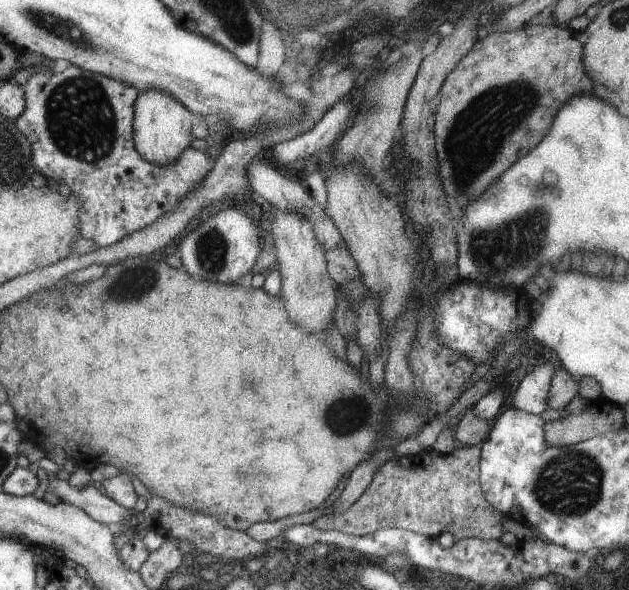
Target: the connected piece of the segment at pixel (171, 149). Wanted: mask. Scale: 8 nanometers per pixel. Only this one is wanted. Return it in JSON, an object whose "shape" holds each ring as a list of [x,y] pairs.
{"shape":[[[146,90],[139,92],[139,97],[135,101],[134,109],[134,142],[135,150],[150,163],[163,166],[174,163],[180,157],[183,150],[190,147],[190,127],[192,119],[190,112],[175,98],[158,90]]]}

